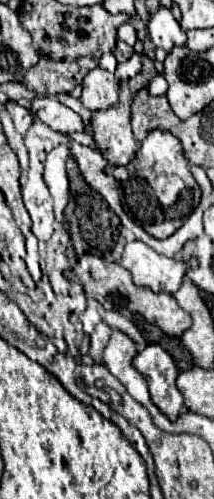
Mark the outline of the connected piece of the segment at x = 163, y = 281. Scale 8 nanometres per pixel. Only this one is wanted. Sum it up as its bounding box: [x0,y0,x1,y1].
[120,240,186,294]

